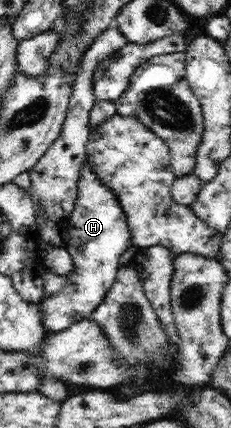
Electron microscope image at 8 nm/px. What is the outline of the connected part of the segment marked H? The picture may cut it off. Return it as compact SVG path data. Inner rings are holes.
M88 161L83 165L75 207L65 226L68 228L67 247L73 258L73 269L66 275L64 286L50 296L44 295L39 303L42 324L47 332L57 332L89 315L103 303L107 291L116 280L119 259L123 252L132 245L130 231L124 211L112 189L105 188L99 177L94 175Z

